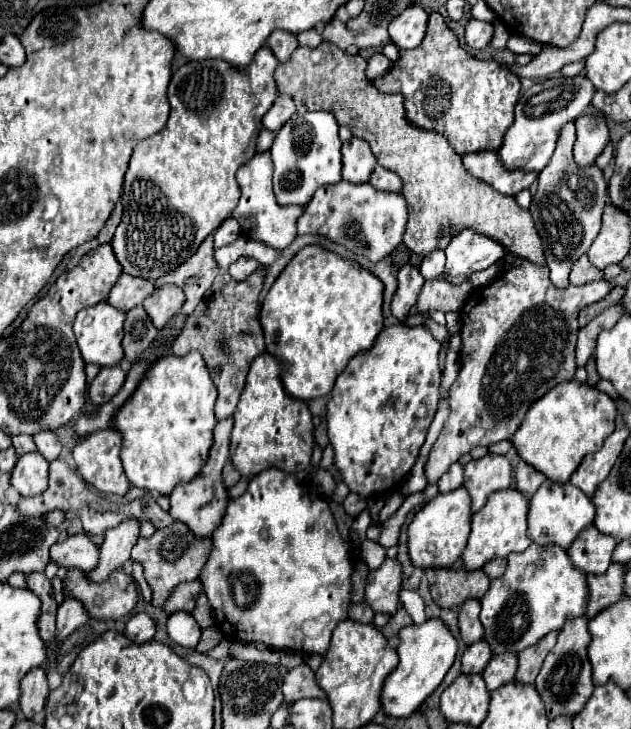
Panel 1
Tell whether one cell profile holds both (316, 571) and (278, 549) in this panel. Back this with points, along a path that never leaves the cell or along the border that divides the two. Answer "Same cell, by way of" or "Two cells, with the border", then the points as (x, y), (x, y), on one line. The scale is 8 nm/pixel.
Same cell, by way of (280, 558)

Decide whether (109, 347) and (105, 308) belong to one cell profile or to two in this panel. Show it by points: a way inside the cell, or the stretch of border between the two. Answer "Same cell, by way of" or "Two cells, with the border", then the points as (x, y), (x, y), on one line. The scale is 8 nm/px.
Same cell, by way of (112, 346), (99, 329)

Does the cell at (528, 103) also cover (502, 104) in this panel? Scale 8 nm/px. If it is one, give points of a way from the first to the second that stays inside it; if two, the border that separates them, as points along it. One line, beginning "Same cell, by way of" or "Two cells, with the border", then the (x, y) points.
Two cells, with the border (497, 152), (502, 146), (506, 131), (514, 122), (515, 108), (521, 94)

